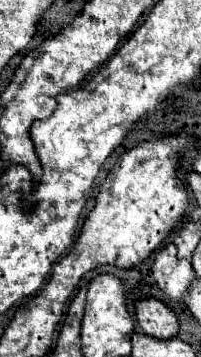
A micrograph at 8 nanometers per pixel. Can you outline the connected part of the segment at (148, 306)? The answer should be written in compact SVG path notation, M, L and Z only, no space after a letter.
M147 297L135 303L135 315L139 329L157 339L171 339L177 335L179 323L171 309L167 309L159 299Z

